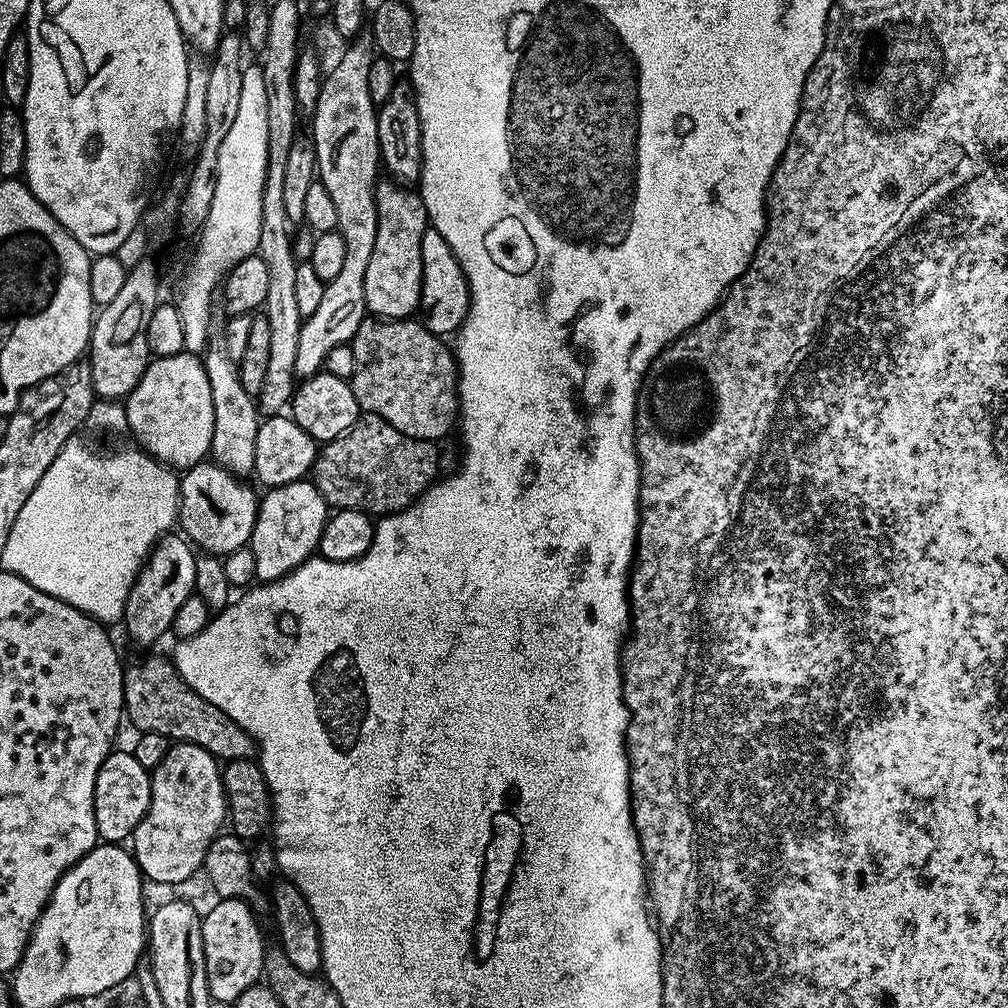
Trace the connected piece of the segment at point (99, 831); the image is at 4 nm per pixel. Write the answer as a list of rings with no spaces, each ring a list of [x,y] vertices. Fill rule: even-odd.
[[[119,750],[109,752],[94,782],[94,822],[96,835],[101,841],[120,844],[131,837],[150,806],[151,785],[149,769],[144,768],[142,762],[138,762],[135,754]]]

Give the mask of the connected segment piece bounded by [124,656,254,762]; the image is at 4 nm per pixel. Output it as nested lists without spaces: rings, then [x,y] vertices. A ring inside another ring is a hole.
[[[148,656],[124,669],[124,711],[137,733],[162,734],[169,742],[202,746],[217,761],[247,760],[253,755],[254,741],[218,706],[206,702],[178,674],[175,663],[164,656]]]

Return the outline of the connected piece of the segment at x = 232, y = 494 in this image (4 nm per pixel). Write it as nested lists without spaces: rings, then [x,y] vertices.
[[[208,458],[193,468],[183,469],[180,476],[178,528],[201,553],[225,558],[251,541],[258,492],[244,483],[248,482]]]

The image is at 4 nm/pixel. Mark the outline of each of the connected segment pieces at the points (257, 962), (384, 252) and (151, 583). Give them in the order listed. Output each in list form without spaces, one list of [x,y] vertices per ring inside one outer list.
[[[222,899],[210,913],[202,916],[202,950],[206,954],[206,982],[208,993],[217,1005],[231,1006],[250,986],[264,975],[266,943],[260,924],[247,904],[247,899]]]
[[[384,178],[376,185],[378,234],[374,237],[374,254],[366,266],[365,309],[373,317],[403,320],[420,307],[422,286],[422,234],[429,228],[428,211],[419,191]]]
[[[165,534],[156,542],[144,568],[138,574],[130,594],[126,598],[122,627],[136,644],[148,648],[156,644],[164,635],[172,632],[172,623],[182,602],[194,595],[194,566],[197,553],[193,545],[183,535]]]

